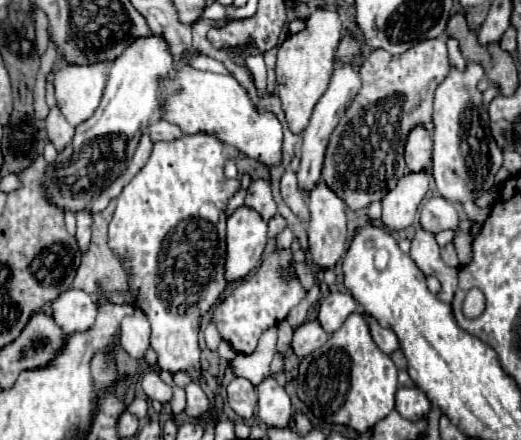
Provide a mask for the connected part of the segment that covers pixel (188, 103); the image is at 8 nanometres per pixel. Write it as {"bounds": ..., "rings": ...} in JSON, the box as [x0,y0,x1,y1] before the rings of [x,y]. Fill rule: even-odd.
{"bounds":[162,67,282,163],"rings":[[[182,67],[176,75],[164,79],[164,115],[162,119],[176,123],[184,133],[208,133],[236,147],[244,155],[264,163],[282,163],[282,125],[272,111],[260,111],[248,91],[232,75],[218,75]],[[176,89],[180,89],[176,93]]]}

